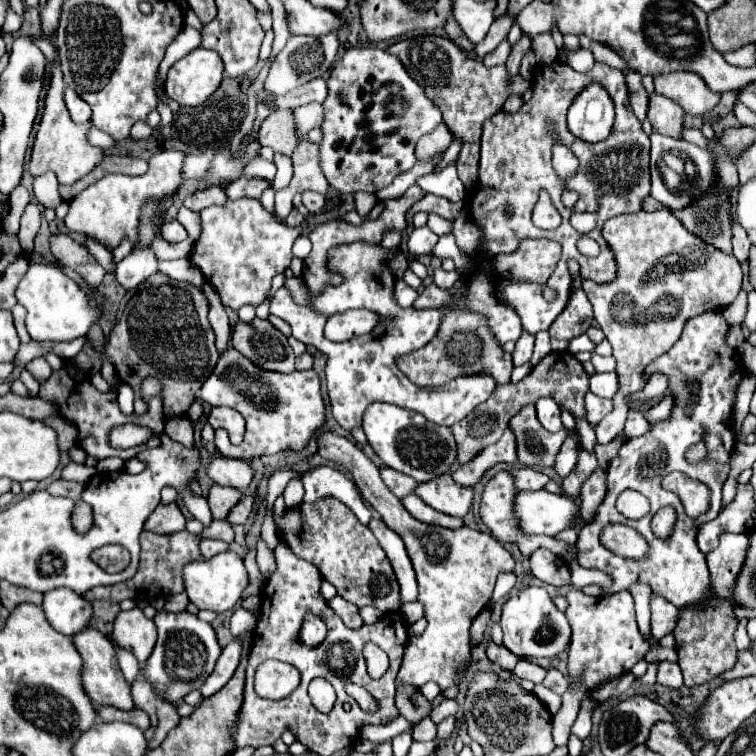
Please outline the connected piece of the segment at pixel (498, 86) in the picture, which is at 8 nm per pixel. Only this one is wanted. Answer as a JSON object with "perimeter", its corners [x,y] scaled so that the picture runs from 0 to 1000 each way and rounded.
{"perimeter":[[[582,48],[529,53],[519,58],[511,69],[529,77],[540,98],[561,116],[563,127],[582,143],[587,164],[593,167],[598,180],[611,188],[611,198],[603,214],[606,235],[614,241],[614,246],[630,246],[638,161],[653,148],[659,148],[675,127],[693,124],[701,116],[701,108],[693,106],[688,98],[675,101],[669,87],[643,90],[632,77],[619,74],[598,53]]]}

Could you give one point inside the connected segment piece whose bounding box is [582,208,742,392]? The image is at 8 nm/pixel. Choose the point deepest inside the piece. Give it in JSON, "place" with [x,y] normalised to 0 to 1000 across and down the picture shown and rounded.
{"place":[876,353]}

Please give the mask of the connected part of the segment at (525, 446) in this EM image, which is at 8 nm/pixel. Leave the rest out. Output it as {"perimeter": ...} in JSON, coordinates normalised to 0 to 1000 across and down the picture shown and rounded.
{"perimeter":[[[696,534],[690,542],[690,561],[683,558],[683,550],[675,556],[675,566],[683,571],[685,585],[685,608],[696,616],[730,616],[733,606],[749,582],[749,569],[741,569],[738,574],[728,574],[712,561],[709,540],[706,534]]]}

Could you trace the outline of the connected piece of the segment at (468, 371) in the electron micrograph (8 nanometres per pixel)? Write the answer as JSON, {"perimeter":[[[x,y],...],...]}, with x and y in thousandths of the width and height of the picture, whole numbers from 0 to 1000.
{"perimeter":[[[608,368],[598,381],[587,384],[574,376],[561,378],[561,384],[553,389],[548,407],[579,407],[587,413],[582,423],[579,442],[556,463],[526,471],[524,484],[540,497],[540,503],[550,511],[561,513],[577,513],[587,511],[595,503],[606,497],[632,497],[632,495],[648,495],[656,508],[672,508],[675,492],[677,492],[677,471],[667,466],[667,460],[653,447],[651,437],[646,437],[646,421],[640,415],[624,413],[619,407],[606,407],[603,399],[619,389],[619,370]]]}

